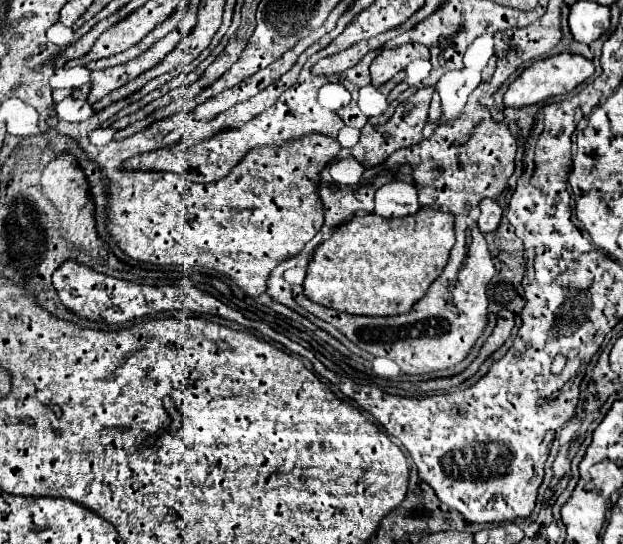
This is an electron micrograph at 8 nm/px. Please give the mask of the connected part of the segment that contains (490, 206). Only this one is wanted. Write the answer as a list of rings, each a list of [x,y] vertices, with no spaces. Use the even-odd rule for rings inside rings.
[[[483,199],[479,203],[479,209],[481,209],[481,215],[479,215],[479,229],[483,233],[489,233],[489,231],[495,231],[499,221],[501,221],[501,215],[503,215],[503,209],[499,207],[499,203],[495,199]]]

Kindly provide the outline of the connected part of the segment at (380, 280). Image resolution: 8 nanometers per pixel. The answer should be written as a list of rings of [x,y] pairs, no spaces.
[[[421,207],[419,213],[415,215],[395,217],[395,219],[385,219],[375,213],[353,217],[341,223],[333,231],[333,235],[313,251],[303,289],[311,301],[351,315],[407,313],[407,309],[411,309],[411,305],[419,301],[429,289],[429,285],[441,275],[453,243],[455,243],[453,215],[439,209]]]

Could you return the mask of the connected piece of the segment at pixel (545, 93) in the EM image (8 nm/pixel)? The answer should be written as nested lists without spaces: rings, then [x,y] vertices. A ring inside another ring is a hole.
[[[559,53],[559,55],[553,55],[549,59],[535,61],[513,83],[509,83],[509,87],[503,95],[503,103],[505,103],[505,107],[521,109],[521,107],[545,101],[549,97],[563,95],[563,91],[573,91],[579,83],[587,81],[593,73],[595,73],[595,67],[589,59],[585,59],[581,55],[573,55],[573,53]]]

